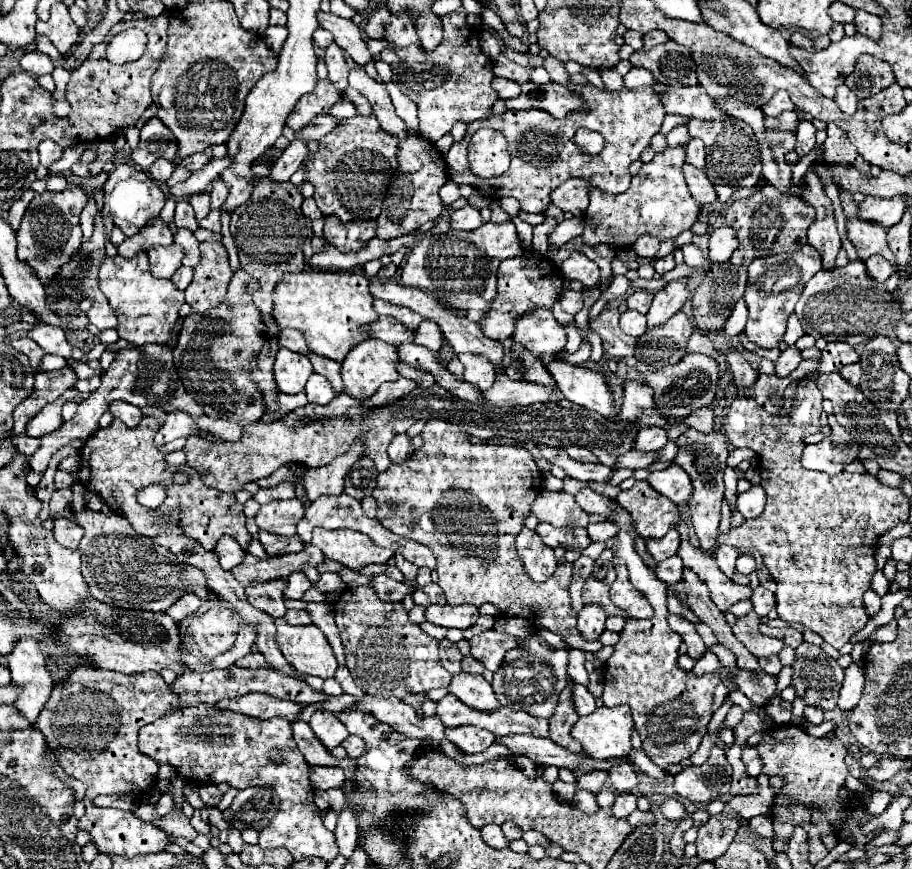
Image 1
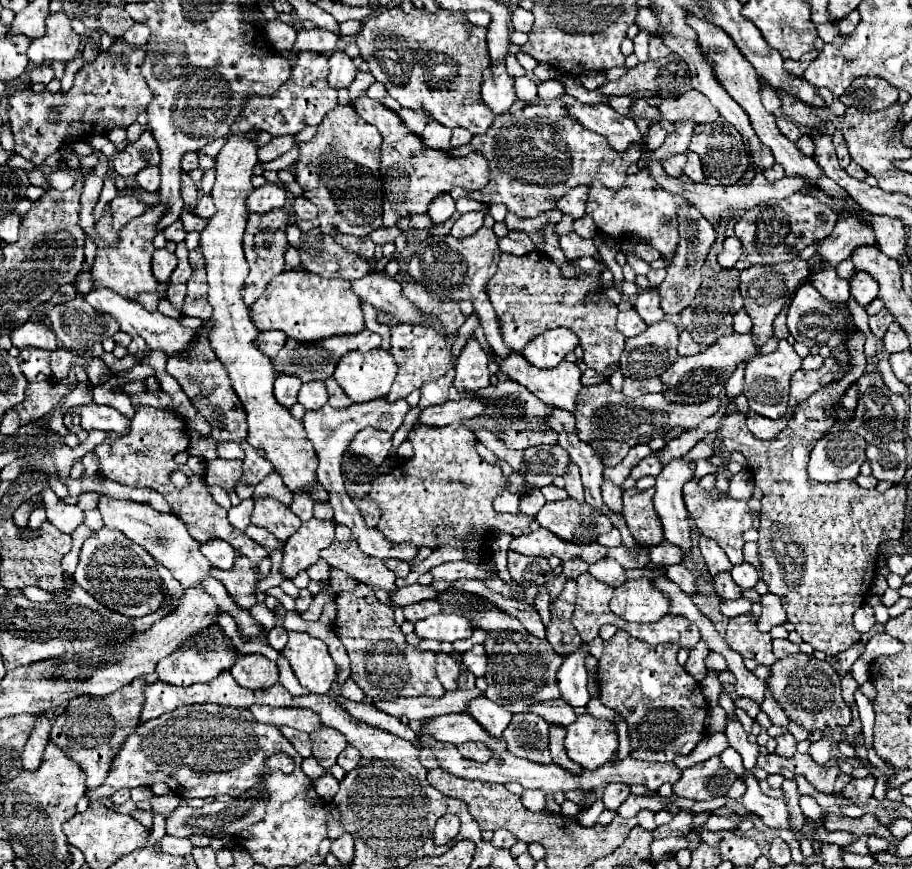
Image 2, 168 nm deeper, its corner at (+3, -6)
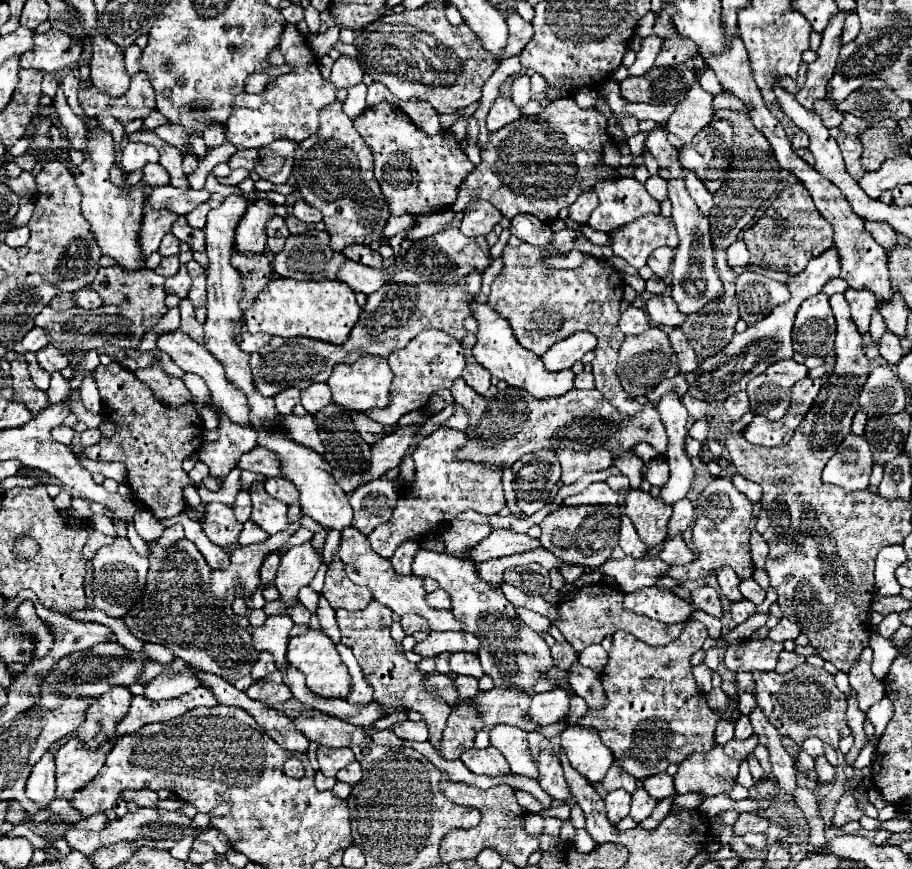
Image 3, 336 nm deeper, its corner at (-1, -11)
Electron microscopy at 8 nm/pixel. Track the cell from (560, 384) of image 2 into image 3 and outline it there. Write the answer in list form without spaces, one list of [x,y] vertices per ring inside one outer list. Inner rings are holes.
[[[474,304],[474,318],[478,320],[478,334],[476,334],[478,340],[472,354],[476,362],[480,362],[492,376],[496,376],[498,380],[504,380],[508,386],[528,390],[534,398],[556,398],[556,396],[564,396],[564,392],[570,392],[574,388],[572,370],[548,372],[542,366],[540,358],[536,358],[532,352],[528,352],[518,344],[508,320],[504,320],[488,304]]]

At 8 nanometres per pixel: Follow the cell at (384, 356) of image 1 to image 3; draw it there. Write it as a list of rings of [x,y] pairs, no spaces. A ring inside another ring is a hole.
[[[362,356],[354,364],[340,364],[332,370],[332,376],[328,378],[328,386],[332,390],[332,398],[338,406],[348,410],[360,410],[366,412],[370,408],[384,408],[388,406],[390,398],[390,384],[394,380],[394,372],[388,366],[386,358],[380,356]]]

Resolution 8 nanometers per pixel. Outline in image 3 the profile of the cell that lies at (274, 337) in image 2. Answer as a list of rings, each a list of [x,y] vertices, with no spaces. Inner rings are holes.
[[[244,330],[240,334],[240,348],[244,348],[244,352],[252,354],[252,352],[258,352],[260,348],[268,346],[270,340],[272,340],[272,336],[268,336],[268,334],[250,334],[248,330]]]

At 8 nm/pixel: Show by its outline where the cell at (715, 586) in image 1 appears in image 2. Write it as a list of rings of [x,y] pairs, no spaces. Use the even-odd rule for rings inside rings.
[[[682,457],[672,459],[656,477],[654,495],[654,507],[664,525],[664,537],[676,543],[682,553],[690,549],[690,515],[682,499],[682,487],[690,479],[694,479],[690,463]]]

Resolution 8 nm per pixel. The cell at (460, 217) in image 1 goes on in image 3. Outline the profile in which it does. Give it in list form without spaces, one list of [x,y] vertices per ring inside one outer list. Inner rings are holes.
[[[472,202],[472,206],[466,208],[464,218],[460,222],[460,232],[464,236],[486,236],[498,222],[500,222],[502,214],[492,208],[492,204],[488,202]]]

